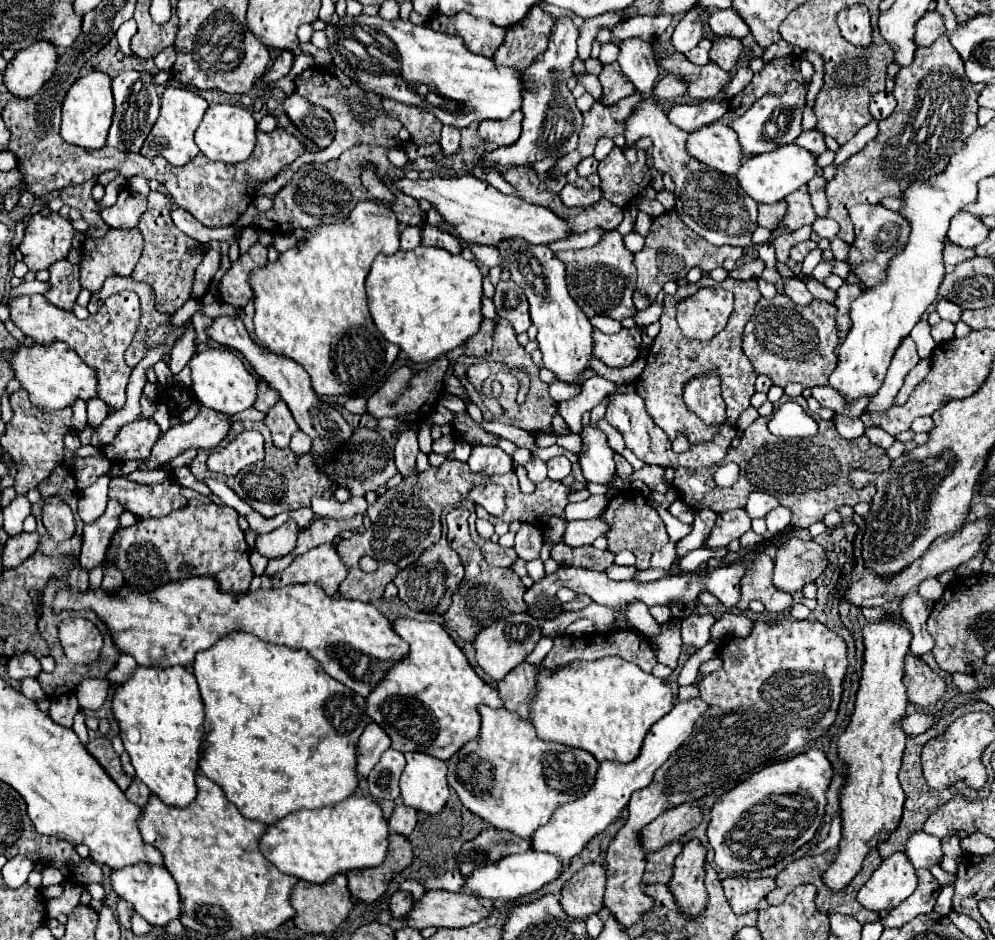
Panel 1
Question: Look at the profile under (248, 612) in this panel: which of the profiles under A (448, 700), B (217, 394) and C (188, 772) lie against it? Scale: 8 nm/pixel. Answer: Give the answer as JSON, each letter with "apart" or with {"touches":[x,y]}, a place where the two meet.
{"A":{"touches":[392,661]},"B":"apart","C":{"touches":[164,666]}}

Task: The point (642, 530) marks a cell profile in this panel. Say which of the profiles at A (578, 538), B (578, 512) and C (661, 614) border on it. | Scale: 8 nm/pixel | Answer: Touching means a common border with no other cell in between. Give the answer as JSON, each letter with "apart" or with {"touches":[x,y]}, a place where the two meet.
{"A":{"touches":[605,522]},"B":{"touches":[604,507]},"C":"apart"}

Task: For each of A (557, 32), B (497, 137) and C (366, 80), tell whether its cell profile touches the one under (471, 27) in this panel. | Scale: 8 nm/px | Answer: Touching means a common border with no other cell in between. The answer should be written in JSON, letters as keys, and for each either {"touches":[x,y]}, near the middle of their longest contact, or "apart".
{"A":"apart","B":"apart","C":{"touches":[459,37]}}

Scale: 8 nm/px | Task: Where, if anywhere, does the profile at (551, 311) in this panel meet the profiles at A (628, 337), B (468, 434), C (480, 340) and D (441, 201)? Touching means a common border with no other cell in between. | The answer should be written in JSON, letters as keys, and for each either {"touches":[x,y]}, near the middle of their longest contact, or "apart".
{"A":{"touches":[593,342]},"B":"apart","C":"apart","D":{"touches":[524,240]}}

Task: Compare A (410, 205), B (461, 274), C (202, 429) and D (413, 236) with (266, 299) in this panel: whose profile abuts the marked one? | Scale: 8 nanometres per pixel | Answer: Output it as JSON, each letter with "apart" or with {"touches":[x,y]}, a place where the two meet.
{"A":{"touches":[394,212]},"B":{"touches":[367,302]},"C":"apart","D":{"touches":[399,241]}}

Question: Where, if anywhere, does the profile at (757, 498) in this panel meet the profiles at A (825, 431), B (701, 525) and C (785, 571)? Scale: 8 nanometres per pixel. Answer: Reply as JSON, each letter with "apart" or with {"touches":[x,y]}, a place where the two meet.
{"A":{"touches":[762,492]},"B":"apart","C":"apart"}

